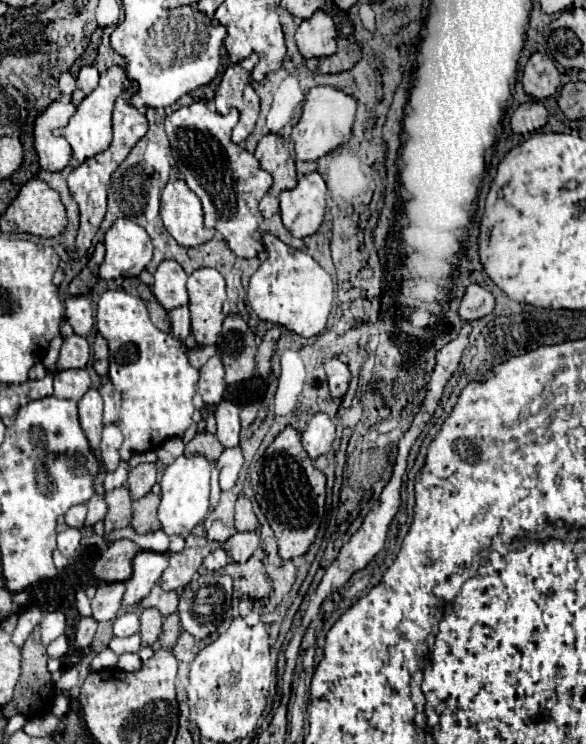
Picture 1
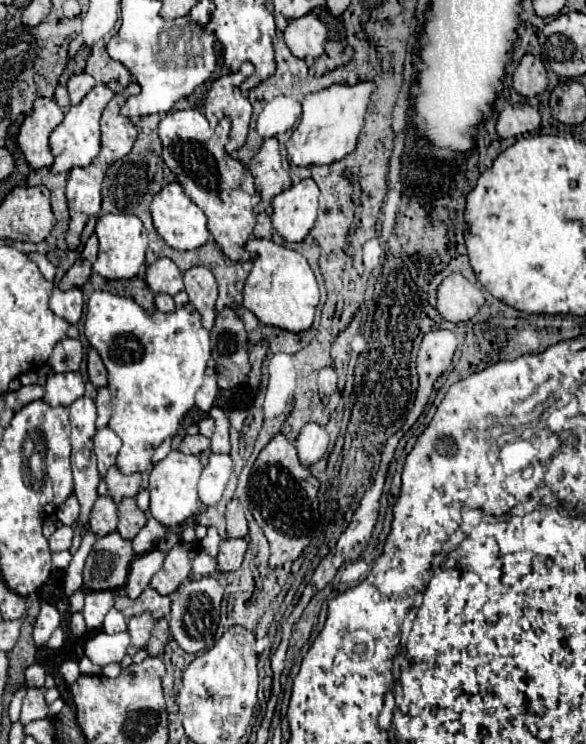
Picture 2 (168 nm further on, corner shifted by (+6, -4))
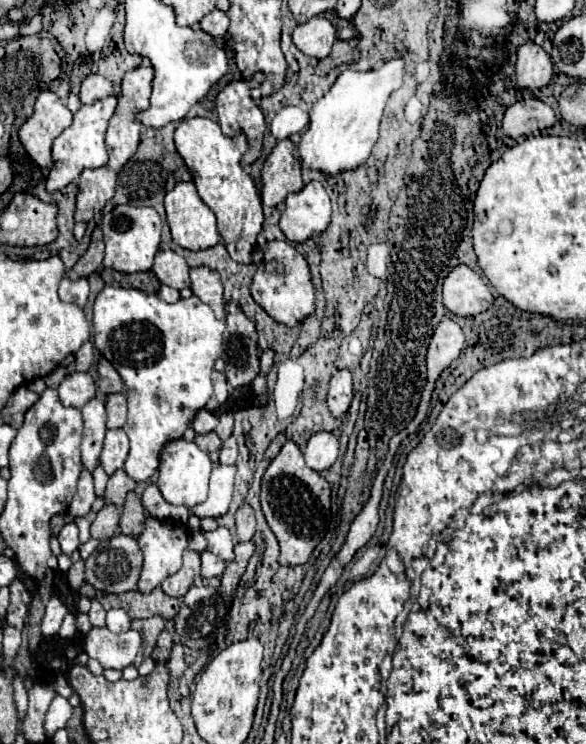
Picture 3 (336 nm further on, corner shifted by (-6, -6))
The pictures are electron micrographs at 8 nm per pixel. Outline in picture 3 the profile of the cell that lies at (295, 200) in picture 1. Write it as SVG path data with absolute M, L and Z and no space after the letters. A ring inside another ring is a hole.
M313 180L297 194L289 194L281 214L281 230L291 242L307 242L331 222L331 200L321 182Z

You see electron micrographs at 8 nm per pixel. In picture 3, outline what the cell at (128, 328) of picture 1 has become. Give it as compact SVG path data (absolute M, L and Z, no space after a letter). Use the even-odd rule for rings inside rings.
M105 286L93 310L95 346L123 378L123 394L129 404L123 430L131 440L131 452L123 470L133 480L147 482L159 468L163 446L181 438L187 422L211 398L211 372L223 352L225 324L197 296L167 304L155 294L133 288Z

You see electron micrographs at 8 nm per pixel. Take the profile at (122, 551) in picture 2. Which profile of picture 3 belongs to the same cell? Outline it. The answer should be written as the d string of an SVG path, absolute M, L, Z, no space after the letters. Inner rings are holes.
M117 534L109 540L103 540L95 548L95 552L85 560L85 582L107 594L123 594L129 590L137 590L141 568L143 568L143 552L137 540L133 536Z

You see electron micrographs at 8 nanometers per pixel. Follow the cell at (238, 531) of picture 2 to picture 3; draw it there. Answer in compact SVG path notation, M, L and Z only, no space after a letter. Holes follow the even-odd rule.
M243 504L237 510L237 540L249 542L255 534L255 514L249 504Z

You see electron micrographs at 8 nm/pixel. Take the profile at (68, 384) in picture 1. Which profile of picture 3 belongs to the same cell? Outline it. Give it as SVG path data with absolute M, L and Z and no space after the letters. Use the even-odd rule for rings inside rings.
M71 372L59 386L59 400L63 406L83 408L95 396L95 384L89 372Z

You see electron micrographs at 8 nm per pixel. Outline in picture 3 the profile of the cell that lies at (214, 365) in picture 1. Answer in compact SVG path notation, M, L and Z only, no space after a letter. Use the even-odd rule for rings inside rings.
M213 372L213 396L211 396L211 400L207 402L207 410L215 410L215 408L219 408L225 400L227 400L227 394L229 394L229 384L227 384L227 378L225 378L225 374L223 372Z

